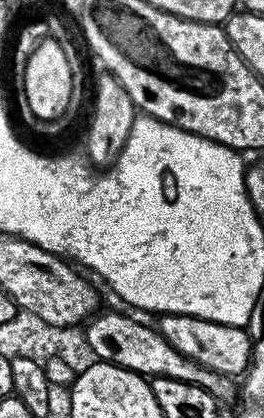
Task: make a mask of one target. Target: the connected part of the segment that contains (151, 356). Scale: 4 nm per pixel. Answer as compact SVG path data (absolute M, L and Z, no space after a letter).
M95 313L94 317L85 323L84 329L88 344L92 346L99 362L110 362L114 366L122 366L126 370L149 376L151 379L184 380L188 384L196 384L204 388L212 397L219 400L230 398L233 394L235 397L236 386L229 377L207 370L188 356L176 352L176 348L172 348L172 344L168 344L165 336L158 333L153 325L145 326L144 323L137 322L129 313Z

